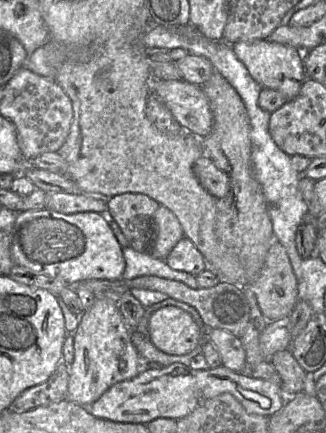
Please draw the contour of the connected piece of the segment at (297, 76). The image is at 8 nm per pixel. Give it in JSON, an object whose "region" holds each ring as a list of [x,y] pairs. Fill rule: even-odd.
{"region":[[[269,39],[254,42],[236,42],[232,49],[237,58],[246,66],[252,78],[263,88],[280,92],[287,100],[294,99],[307,78],[304,53],[292,46],[273,42]]]}

